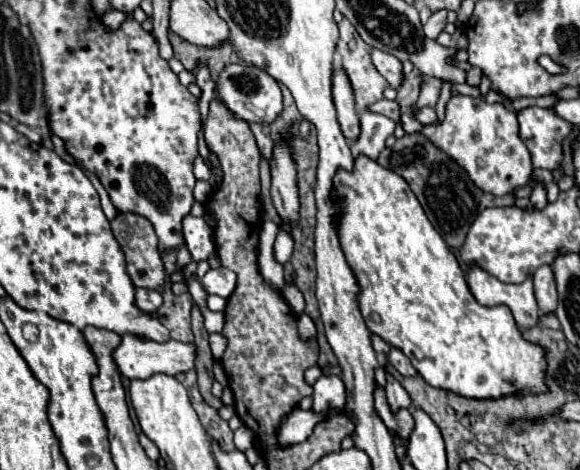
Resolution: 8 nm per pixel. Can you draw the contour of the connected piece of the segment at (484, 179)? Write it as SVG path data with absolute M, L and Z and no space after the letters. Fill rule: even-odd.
M455 95L447 103L445 119L435 125L425 125L423 133L449 157L453 157L475 181L475 185L493 195L513 193L515 187L533 185L531 203L537 211L547 205L547 189L541 179L533 177L533 163L527 145L519 139L519 121L513 111L501 103L487 103L483 99Z

